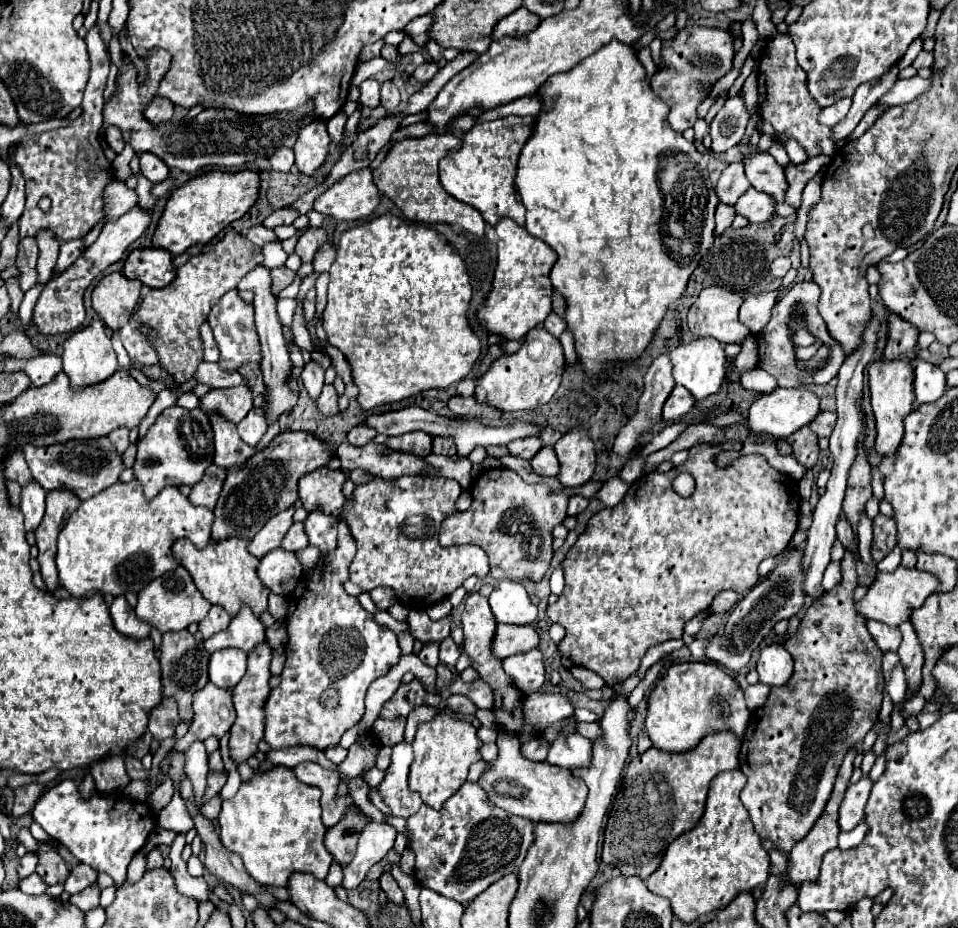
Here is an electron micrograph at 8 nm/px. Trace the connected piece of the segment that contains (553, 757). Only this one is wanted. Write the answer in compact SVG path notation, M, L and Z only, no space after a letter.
M559 734L557 740L551 744L547 762L573 770L591 764L591 740L583 738L581 734Z

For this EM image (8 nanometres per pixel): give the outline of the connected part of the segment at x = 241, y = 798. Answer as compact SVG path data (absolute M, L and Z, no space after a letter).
M277 766L271 772L253 776L253 780L243 784L231 800L223 802L223 808L219 814L221 842L227 850L231 850L243 858L245 870L263 886L287 888L293 872L309 872L315 878L325 880L333 858L323 844L323 836L325 836L327 828L321 822L319 798L321 798L321 790L299 782L291 768Z

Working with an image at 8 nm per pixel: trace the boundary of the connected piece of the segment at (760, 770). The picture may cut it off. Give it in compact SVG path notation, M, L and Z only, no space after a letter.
M845 552L841 572L841 584L823 594L819 602L811 604L811 608L805 612L805 618L801 620L799 632L785 642L787 652L795 660L793 678L785 688L771 690L765 706L757 708L751 714L747 732L741 742L739 770L747 776L747 786L741 792L741 802L749 810L755 832L761 838L771 840L773 846L783 854L789 854L791 848L809 834L809 830L821 816L833 790L833 782L843 756L851 746L863 742L865 734L879 718L883 702L883 652L879 652L875 640L867 632L863 618L855 612L853 590L857 586L857 576L855 556L851 552Z

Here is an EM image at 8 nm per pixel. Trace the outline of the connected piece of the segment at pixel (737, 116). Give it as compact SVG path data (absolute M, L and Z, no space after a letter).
M741 94L729 98L711 122L711 130L709 130L713 138L711 148L715 152L725 152L733 148L745 136L747 122L749 122L749 110Z

